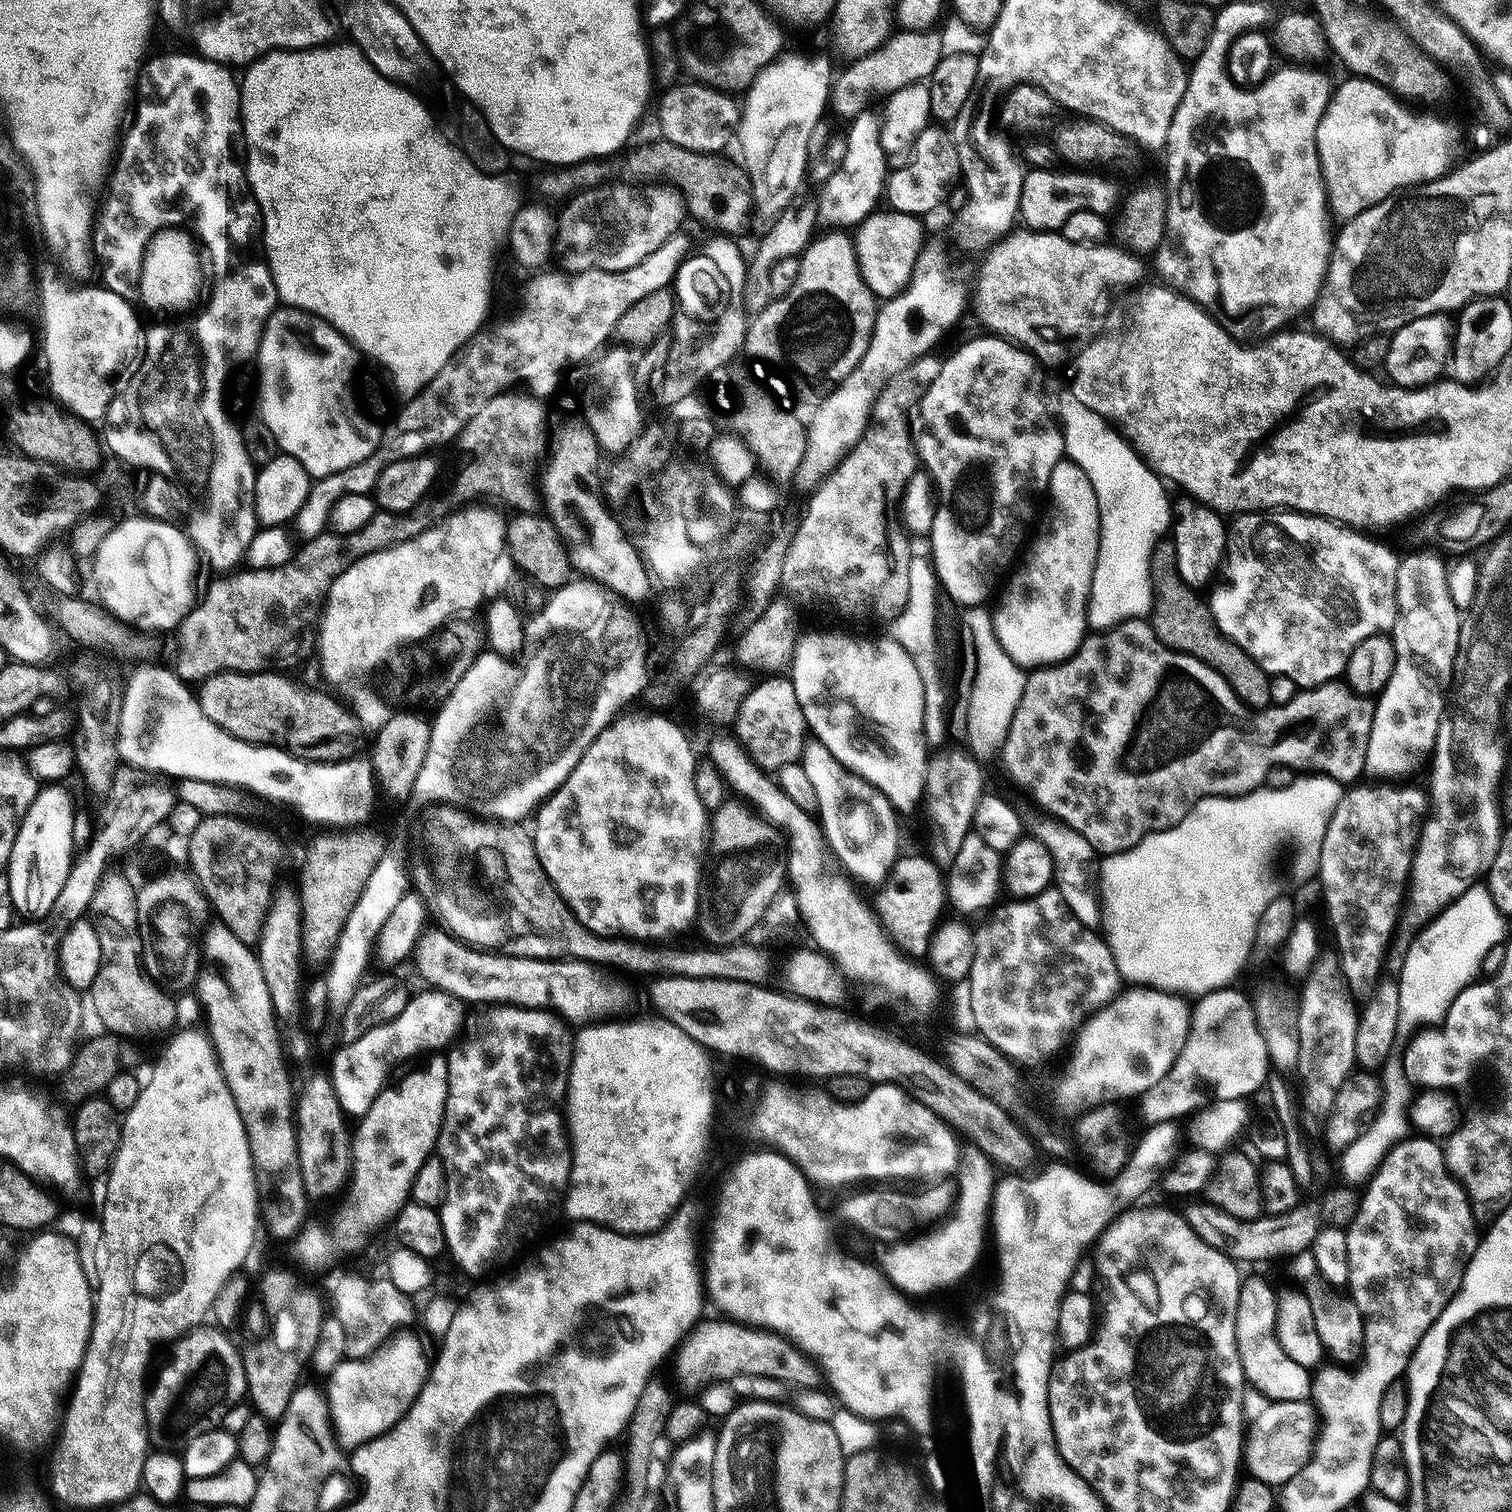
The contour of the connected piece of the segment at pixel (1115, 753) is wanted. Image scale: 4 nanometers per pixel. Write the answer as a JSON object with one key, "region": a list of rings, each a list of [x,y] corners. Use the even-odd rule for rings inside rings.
{"region":[[[1147,619],[1124,620],[1112,628],[1096,630],[1085,635],[1084,641],[1080,643],[1075,654],[1067,656],[1059,664],[1041,666],[1027,673],[1022,698],[1018,702],[1018,710],[1014,710],[1014,718],[1010,722],[1010,730],[998,753],[998,760],[1004,763],[1005,774],[1022,791],[1029,792],[1036,799],[1037,806],[1045,808],[1049,812],[1047,815],[1053,821],[1059,822],[1071,832],[1080,834],[1086,842],[1090,842],[1090,846],[1096,849],[1097,853],[1111,854],[1130,850],[1150,833],[1161,832],[1182,822],[1182,818],[1186,818],[1186,814],[1191,810],[1193,804],[1197,804],[1207,796],[1245,796],[1246,793],[1261,787],[1272,768],[1280,765],[1293,770],[1303,770],[1308,774],[1329,776],[1342,786],[1359,781],[1366,772],[1366,750],[1370,742],[1373,707],[1371,699],[1355,694],[1347,683],[1329,682],[1320,684],[1317,688],[1297,691],[1294,699],[1286,704],[1272,704],[1266,708],[1253,710],[1237,698],[1234,690],[1230,690],[1226,678],[1222,678],[1222,674],[1218,674],[1213,668],[1206,666],[1206,662],[1188,656],[1185,652],[1175,652],[1174,649],[1167,648],[1156,637],[1152,625]],[[1134,740],[1156,740],[1156,774],[1152,774],[1148,780],[1146,778],[1136,780],[1132,776],[1122,776],[1116,770],[1116,762],[1122,752],[1122,746],[1130,750]],[[1064,760],[1070,766],[1068,770],[1090,770],[1090,776],[1054,776],[1054,768],[1058,766],[1058,762],[1064,762]]]}

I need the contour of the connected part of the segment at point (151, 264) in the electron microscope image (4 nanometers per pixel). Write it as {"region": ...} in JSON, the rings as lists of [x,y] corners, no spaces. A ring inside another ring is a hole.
{"region":[[[183,229],[156,232],[148,243],[143,268],[137,284],[139,300],[152,310],[182,310],[188,307],[200,290],[200,260]]]}

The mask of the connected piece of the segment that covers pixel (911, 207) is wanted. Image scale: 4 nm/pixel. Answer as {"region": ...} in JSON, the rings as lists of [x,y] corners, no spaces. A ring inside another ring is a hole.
{"region":[[[929,126],[918,134],[912,144],[908,164],[893,171],[886,185],[886,204],[894,212],[905,212],[911,216],[923,217],[924,212],[932,212],[948,199],[948,189],[961,175],[959,158],[955,146],[947,133],[940,133],[937,127]]]}

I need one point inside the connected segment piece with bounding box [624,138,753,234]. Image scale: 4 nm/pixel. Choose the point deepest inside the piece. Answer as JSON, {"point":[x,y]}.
{"point":[714,194]}

